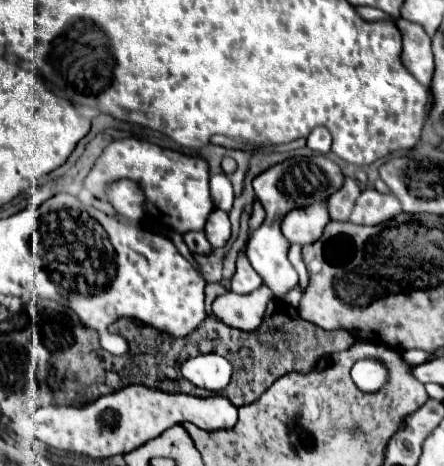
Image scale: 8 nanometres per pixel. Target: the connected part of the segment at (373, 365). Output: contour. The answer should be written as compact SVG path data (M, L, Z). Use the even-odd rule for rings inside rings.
M360 359L352 367L352 379L362 391L378 391L386 383L386 367L376 359Z

